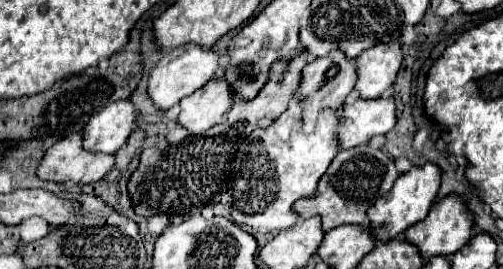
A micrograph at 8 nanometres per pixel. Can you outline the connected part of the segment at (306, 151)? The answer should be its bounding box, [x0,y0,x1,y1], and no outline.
[229,100,341,232]

